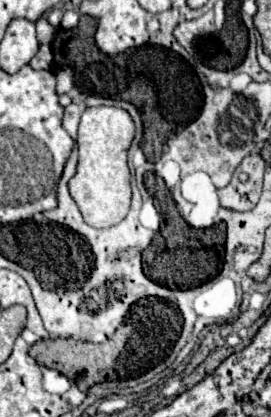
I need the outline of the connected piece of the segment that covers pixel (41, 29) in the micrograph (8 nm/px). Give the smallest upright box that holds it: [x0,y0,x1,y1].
[36,16,56,44]

